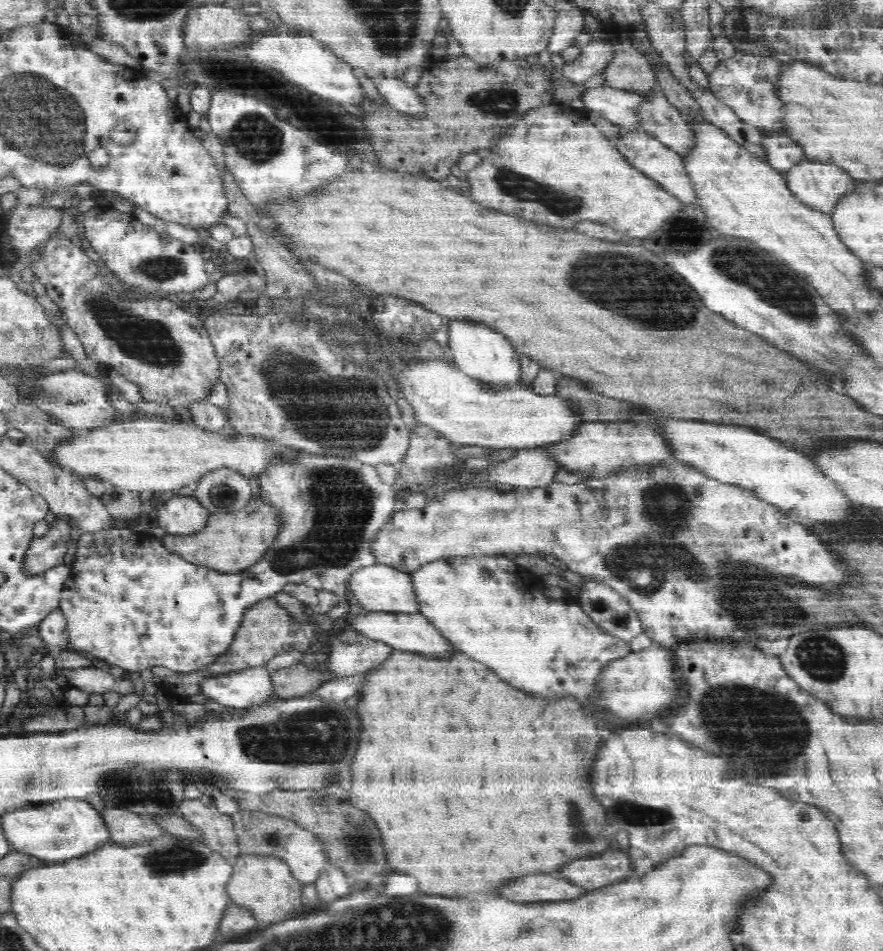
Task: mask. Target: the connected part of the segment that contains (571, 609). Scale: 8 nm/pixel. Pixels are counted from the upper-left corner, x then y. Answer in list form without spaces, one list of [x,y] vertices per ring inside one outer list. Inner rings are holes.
[[[492,554],[450,555],[422,564],[411,573],[413,585],[421,602],[421,613],[442,630],[442,634],[466,656],[492,668],[510,686],[524,690],[526,694],[544,700],[558,702],[562,698],[576,698],[586,714],[604,722],[619,718],[612,707],[604,701],[601,678],[610,664],[620,661],[633,650],[631,644],[609,631],[602,630],[598,623],[582,609],[577,599],[552,598],[544,592],[540,575],[512,561],[512,556]]]

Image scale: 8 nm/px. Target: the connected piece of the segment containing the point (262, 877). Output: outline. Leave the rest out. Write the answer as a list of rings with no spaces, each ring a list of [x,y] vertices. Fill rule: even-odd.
[[[239,855],[227,889],[230,898],[233,899],[232,904],[249,908],[263,924],[271,924],[292,918],[296,914],[296,908],[300,908],[302,903],[306,902],[302,894],[303,885],[294,878],[292,869],[285,859]]]

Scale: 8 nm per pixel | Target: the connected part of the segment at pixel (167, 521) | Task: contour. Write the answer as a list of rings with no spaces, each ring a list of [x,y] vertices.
[[[168,494],[156,506],[157,531],[182,535],[200,533],[209,524],[211,512],[195,496]]]

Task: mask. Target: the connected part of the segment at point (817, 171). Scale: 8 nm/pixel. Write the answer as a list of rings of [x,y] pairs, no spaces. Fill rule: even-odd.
[[[805,159],[784,173],[784,179],[789,189],[804,204],[821,213],[831,215],[837,208],[841,198],[849,196],[858,189],[859,182],[846,170],[834,163]]]

